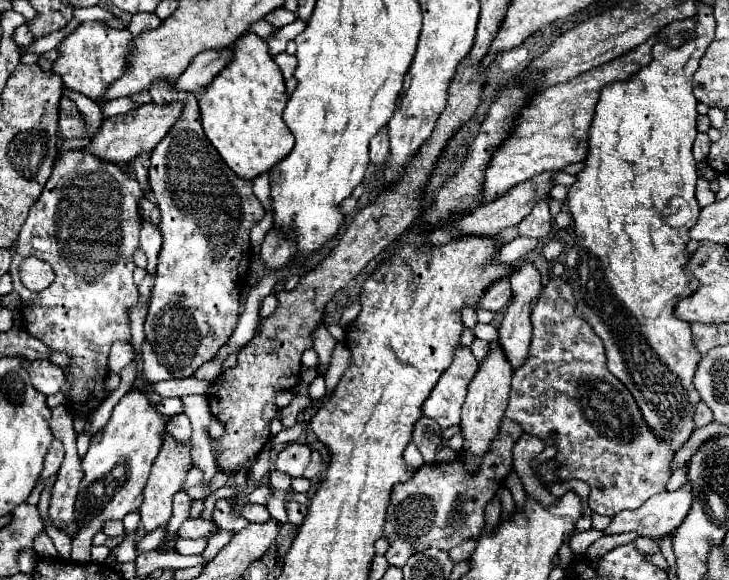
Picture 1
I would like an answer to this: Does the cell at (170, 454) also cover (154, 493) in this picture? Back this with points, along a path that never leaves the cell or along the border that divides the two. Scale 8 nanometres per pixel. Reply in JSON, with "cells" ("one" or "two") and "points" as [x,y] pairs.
{"cells":"one","points":[[165,474]]}

